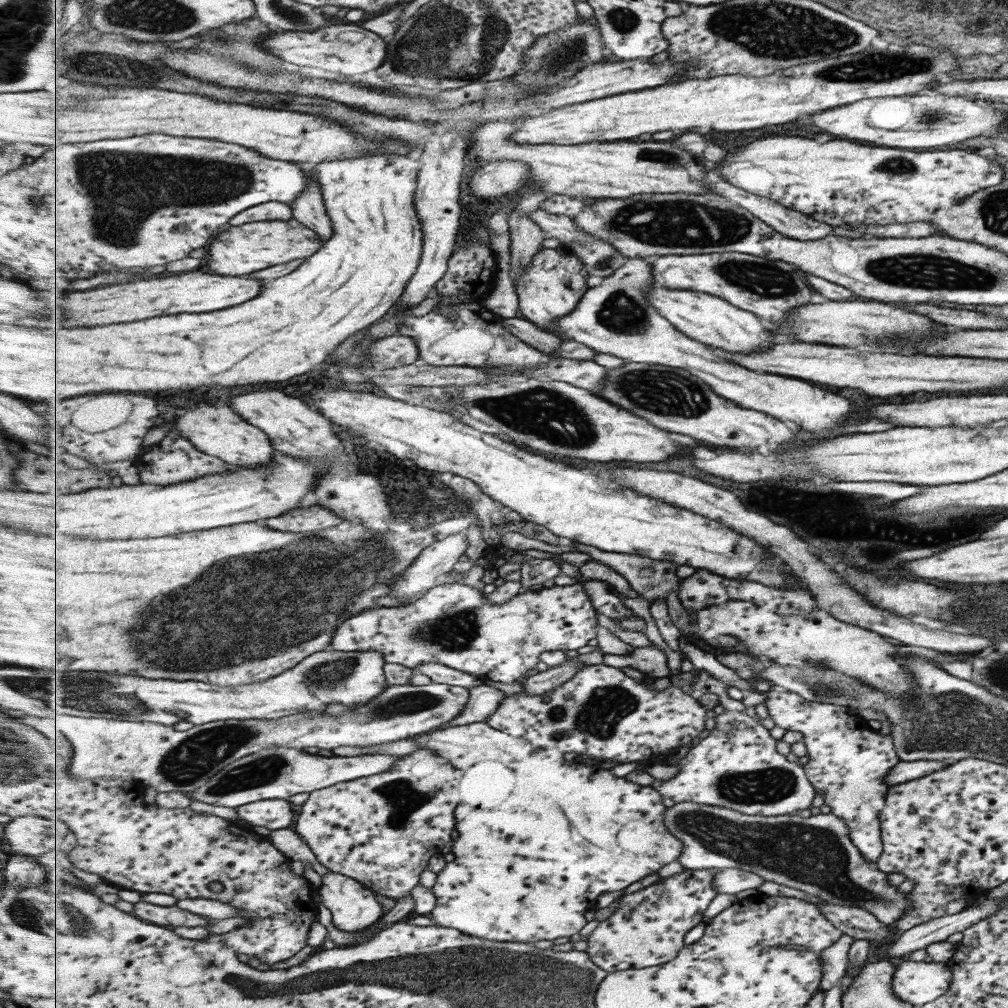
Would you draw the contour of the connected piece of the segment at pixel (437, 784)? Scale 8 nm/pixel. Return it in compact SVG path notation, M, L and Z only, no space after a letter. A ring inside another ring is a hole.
M417 749L399 757L387 772L310 793L301 805L294 830L327 869L360 881L374 893L398 900L412 894L433 856L441 854L446 844L453 842L453 832L457 828L456 809L461 803L460 784L461 772L456 772L447 758L435 751Z

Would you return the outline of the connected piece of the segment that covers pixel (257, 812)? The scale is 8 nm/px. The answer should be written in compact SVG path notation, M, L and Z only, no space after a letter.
M287 799L259 800L237 808L245 824L264 826L271 830L291 828L295 822L293 806Z

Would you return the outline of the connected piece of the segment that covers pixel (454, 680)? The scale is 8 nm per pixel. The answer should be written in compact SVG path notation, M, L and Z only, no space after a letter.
M437 662L429 664L421 664L421 667L413 669L431 679L436 684L449 684L455 687L467 688L469 690L486 685L486 680L473 676L473 674L465 673Z

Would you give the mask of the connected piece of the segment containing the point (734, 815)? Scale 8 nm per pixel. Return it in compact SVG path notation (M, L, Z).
M679 802L665 812L665 824L668 825L669 832L685 844L685 852L679 860L685 869L739 868L754 872L765 880L802 890L804 893L818 896L829 904L867 909L879 922L888 926L897 918L901 918L905 908L909 908L907 893L899 892L897 886L887 883L888 874L879 871L873 861L865 859L860 849L852 843L844 822L830 813L820 813L809 818L803 818L798 814L749 816L729 808L707 806L697 802Z

